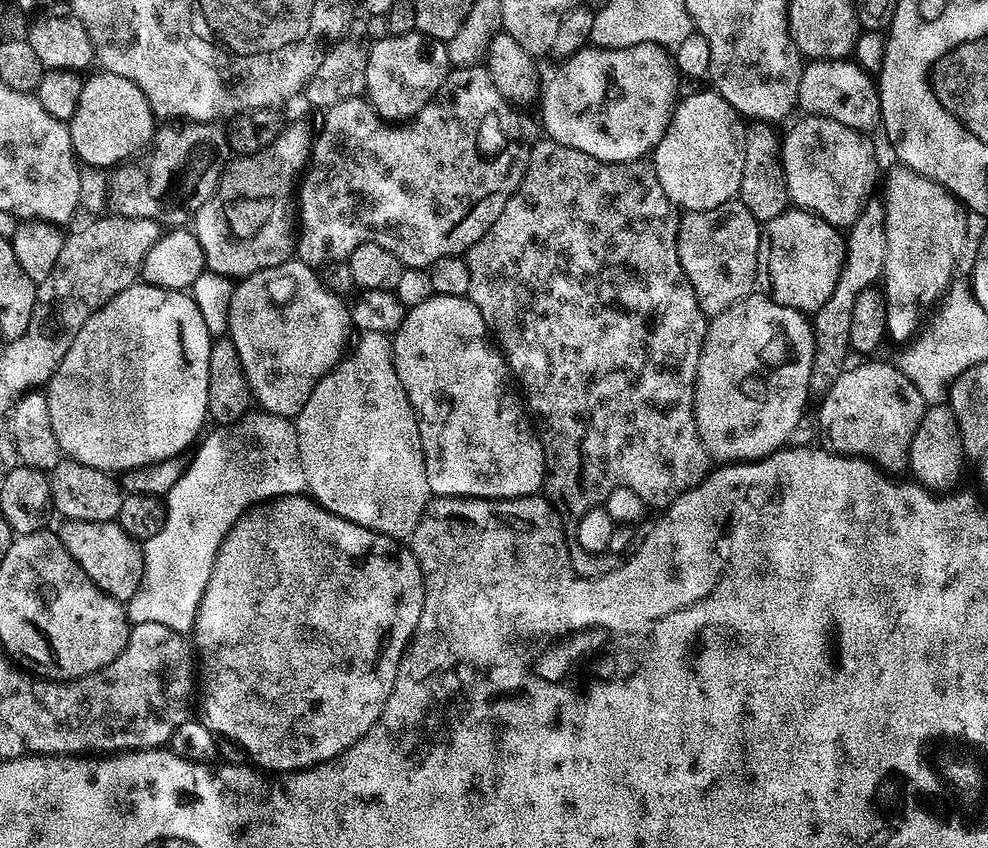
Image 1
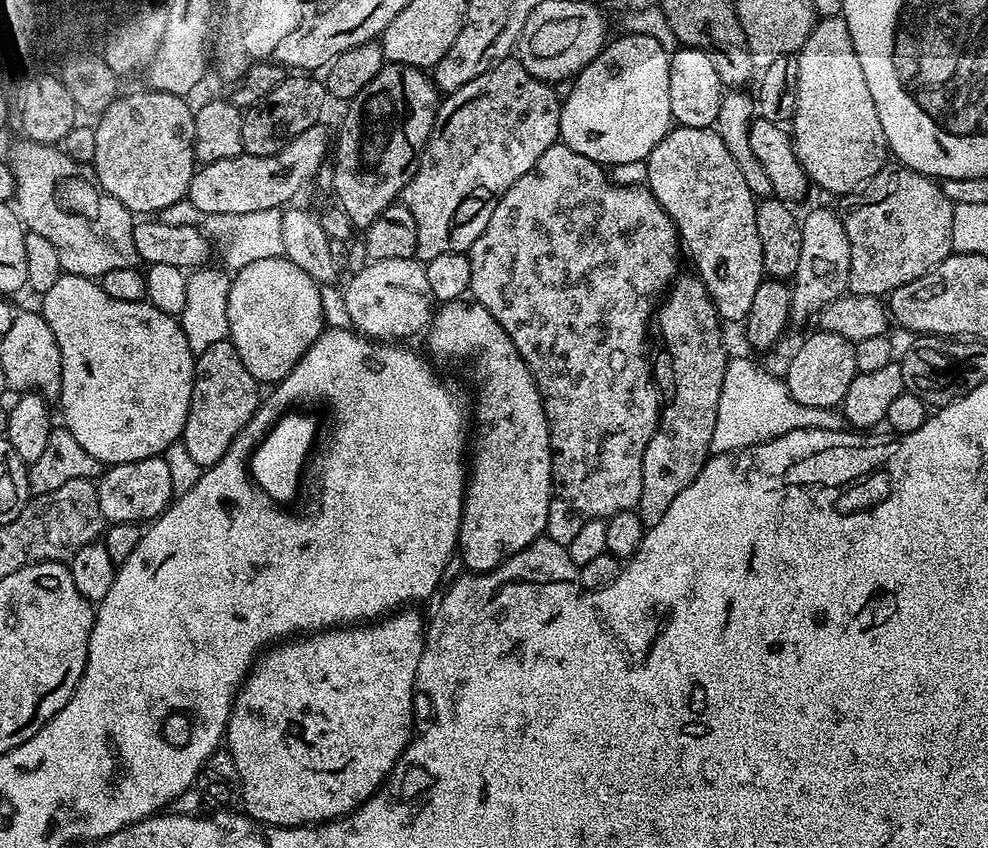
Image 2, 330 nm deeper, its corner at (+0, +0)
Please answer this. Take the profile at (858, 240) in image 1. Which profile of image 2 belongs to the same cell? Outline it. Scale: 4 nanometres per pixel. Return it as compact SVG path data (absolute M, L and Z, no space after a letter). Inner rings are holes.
M886 166L874 178L867 180L862 188L855 192L848 193L839 201L838 215L842 226L846 226L846 238L850 238L850 282L848 283L848 292L853 296L878 296L887 297L889 292L898 290L898 286L906 286L906 282L914 282L922 278L932 268L936 268L948 256L953 255L952 251L952 227L954 226L954 206L946 194L942 194L939 183L933 177L923 176L920 172L915 172L912 168L903 166Z

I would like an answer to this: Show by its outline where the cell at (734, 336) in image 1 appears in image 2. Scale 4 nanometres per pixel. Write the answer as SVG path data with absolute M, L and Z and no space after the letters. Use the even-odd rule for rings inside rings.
M816 208L808 217L803 217L802 258L798 258L798 270L791 281L791 319L808 320L815 317L830 302L848 292L850 282L850 238L846 238L846 226L839 215L828 208Z

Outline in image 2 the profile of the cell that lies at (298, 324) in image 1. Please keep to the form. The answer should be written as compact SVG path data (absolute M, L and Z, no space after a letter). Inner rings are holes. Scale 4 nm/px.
M284 255L252 262L237 271L231 279L229 302L226 306L226 318L229 319L227 339L231 340L234 350L238 350L242 366L250 370L257 382L264 386L275 386L291 374L294 366L304 357L306 350L310 350L312 343L326 327L320 297L321 285Z

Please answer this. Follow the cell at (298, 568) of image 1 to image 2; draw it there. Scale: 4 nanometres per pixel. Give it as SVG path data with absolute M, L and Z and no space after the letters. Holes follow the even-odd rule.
M404 606L363 626L337 626L326 628L322 632L304 634L299 638L289 638L269 647L257 659L250 675L244 679L239 692L236 693L226 733L226 750L234 758L234 766L238 766L240 799L243 811L247 815L257 820L259 824L273 824L279 828L302 828L323 824L347 816L349 812L355 812L384 785L414 735L413 689L416 687L418 662L422 658L426 635L425 617L420 617L416 610L415 607Z

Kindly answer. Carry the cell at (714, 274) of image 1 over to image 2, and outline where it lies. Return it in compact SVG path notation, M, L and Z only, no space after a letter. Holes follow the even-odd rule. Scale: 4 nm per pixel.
M676 126L667 132L658 146L654 146L647 163L649 178L646 186L666 210L668 217L676 223L676 231L680 234L683 247L696 263L695 275L706 286L708 299L716 307L721 321L747 320L754 294L766 278L762 262L762 242L758 242L758 200L753 196L750 186L746 186L746 178L742 178L738 162L734 162L730 150L726 150L726 142L722 142L722 138L712 128Z

